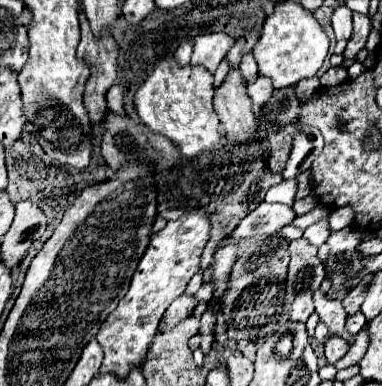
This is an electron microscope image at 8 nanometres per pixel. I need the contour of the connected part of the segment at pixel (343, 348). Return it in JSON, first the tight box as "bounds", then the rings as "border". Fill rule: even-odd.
{"bounds":[325,336,349,364],"border":[[[333,336],[325,342],[325,358],[329,364],[337,364],[347,350],[349,350],[349,344],[339,336]]]}

